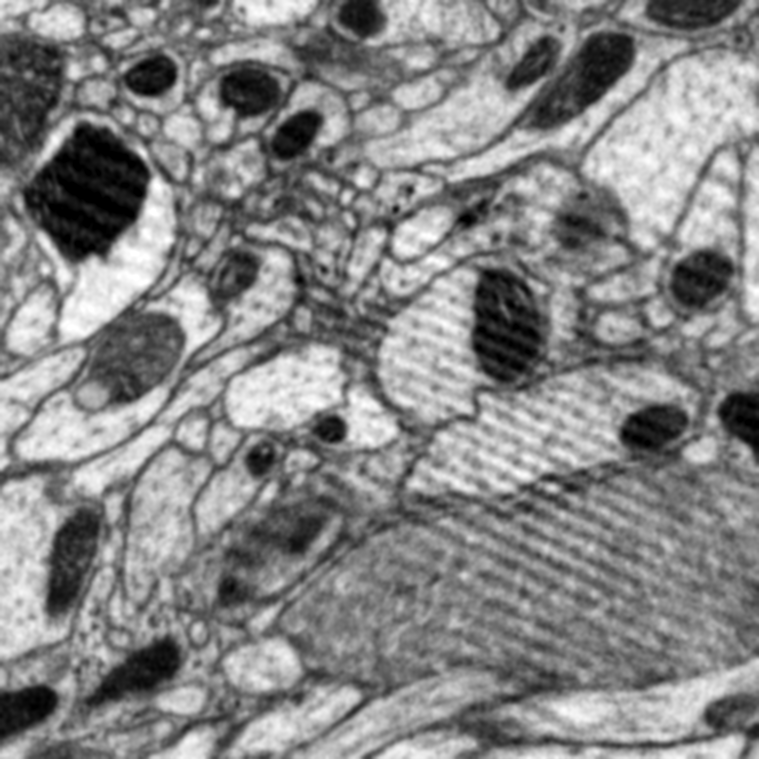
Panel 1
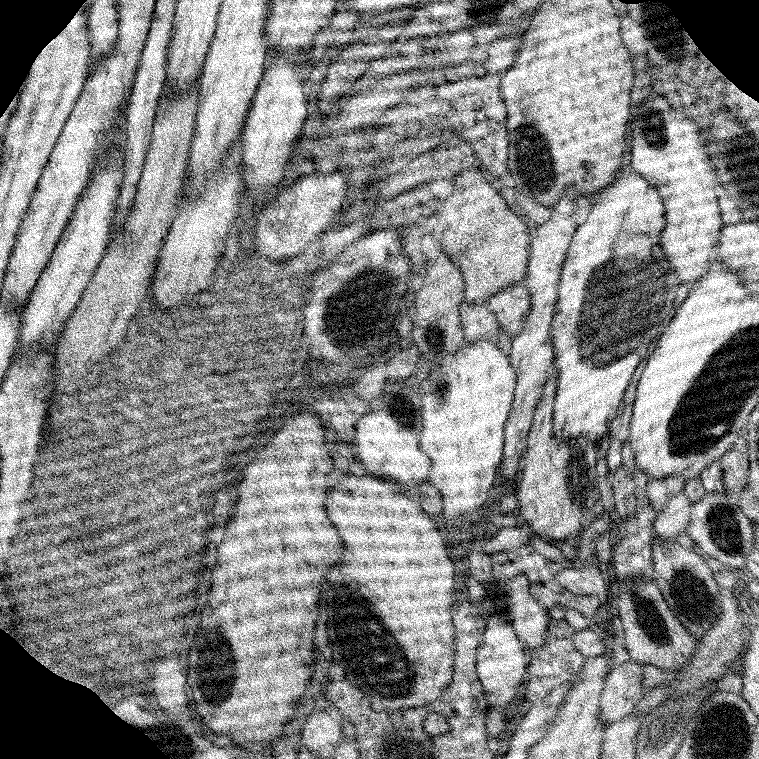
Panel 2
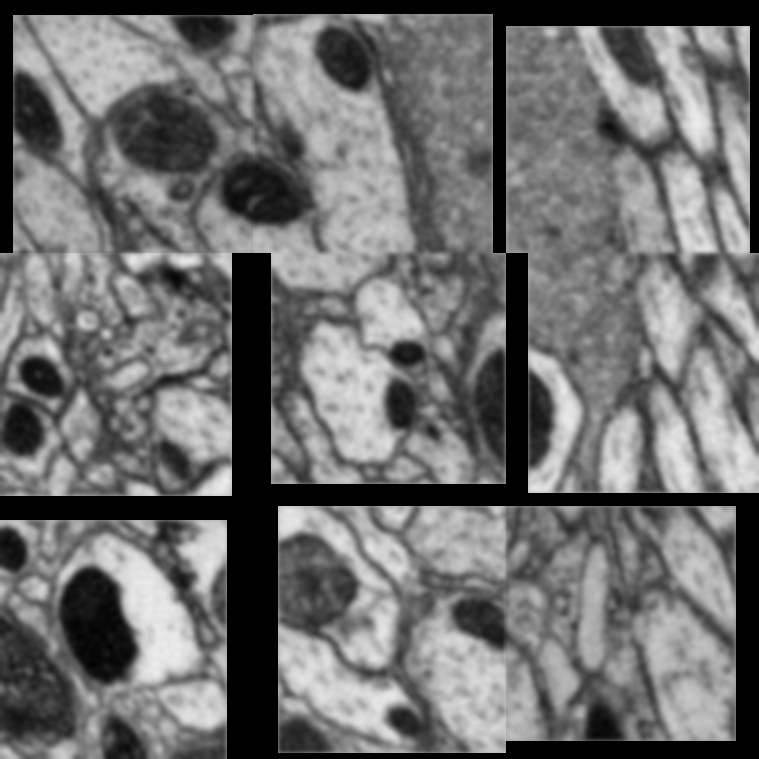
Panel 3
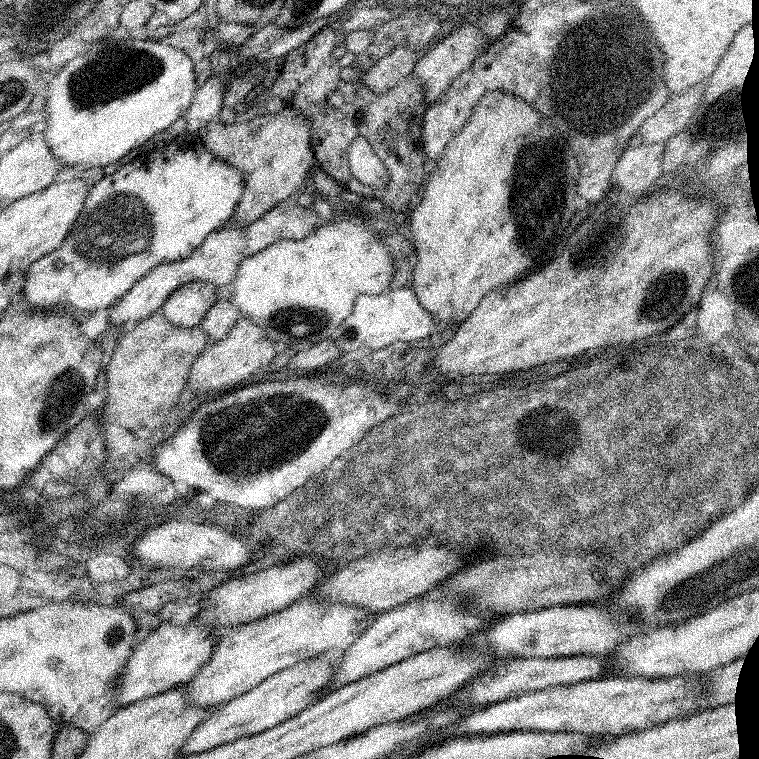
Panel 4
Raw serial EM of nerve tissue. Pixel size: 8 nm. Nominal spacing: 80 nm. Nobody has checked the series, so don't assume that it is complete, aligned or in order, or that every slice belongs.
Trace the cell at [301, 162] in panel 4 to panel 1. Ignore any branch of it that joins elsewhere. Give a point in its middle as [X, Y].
[257, 289]

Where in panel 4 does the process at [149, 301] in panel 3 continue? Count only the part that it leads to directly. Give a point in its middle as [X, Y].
[392, 68]

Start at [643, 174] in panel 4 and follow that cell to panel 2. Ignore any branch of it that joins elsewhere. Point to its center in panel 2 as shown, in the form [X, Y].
[321, 733]

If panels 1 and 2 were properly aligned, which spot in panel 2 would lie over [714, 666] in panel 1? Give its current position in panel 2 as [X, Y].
[28, 487]

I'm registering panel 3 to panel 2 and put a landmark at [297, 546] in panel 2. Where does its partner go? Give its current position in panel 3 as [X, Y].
[349, 217]

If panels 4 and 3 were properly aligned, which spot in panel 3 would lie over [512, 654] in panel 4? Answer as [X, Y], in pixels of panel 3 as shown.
[709, 219]

